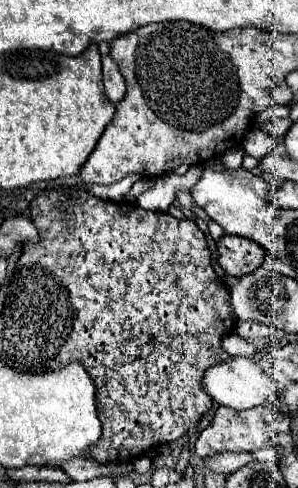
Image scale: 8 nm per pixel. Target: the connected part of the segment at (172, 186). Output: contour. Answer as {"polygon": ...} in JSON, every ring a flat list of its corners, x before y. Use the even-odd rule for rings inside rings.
{"polygon":[[193,164,185,176,177,176,171,172,161,178,155,178,155,186,151,190,139,194,137,204,147,210,167,210,173,204,175,194,179,190,189,190,199,180,201,172,203,172,203,168,199,164]]}

